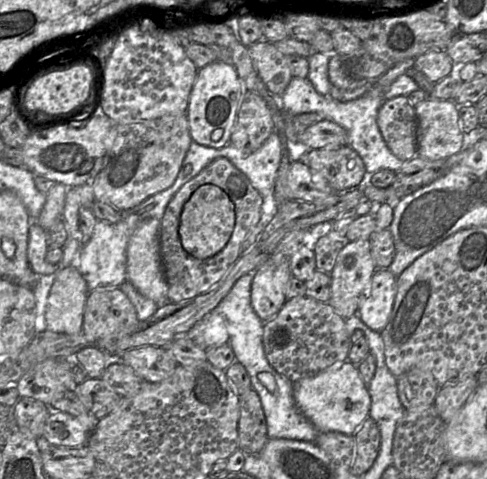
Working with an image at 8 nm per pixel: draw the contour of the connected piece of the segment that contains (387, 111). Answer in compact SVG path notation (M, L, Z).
M407 96L385 100L379 108L377 124L390 151L400 160L417 156L418 120L415 106Z

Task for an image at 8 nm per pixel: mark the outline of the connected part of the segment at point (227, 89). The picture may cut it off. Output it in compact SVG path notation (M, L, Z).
M214 61L200 68L190 93L187 108L192 140L211 148L222 148L230 143L243 94L243 83L232 64Z

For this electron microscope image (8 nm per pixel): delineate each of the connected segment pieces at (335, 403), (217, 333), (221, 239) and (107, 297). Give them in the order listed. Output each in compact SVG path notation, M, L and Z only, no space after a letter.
M348 360L293 383L297 407L320 432L354 435L369 417L371 397L368 385L364 383L357 365Z
M211 312L206 318L195 324L186 336L197 346L206 350L212 346L229 344L230 334L222 315Z
M201 185L182 207L179 227L181 244L189 255L197 259L212 257L226 246L234 226L235 208L229 196L215 185Z
M119 287L89 291L82 332L90 344L98 346L104 338L123 338L139 326L133 303Z

